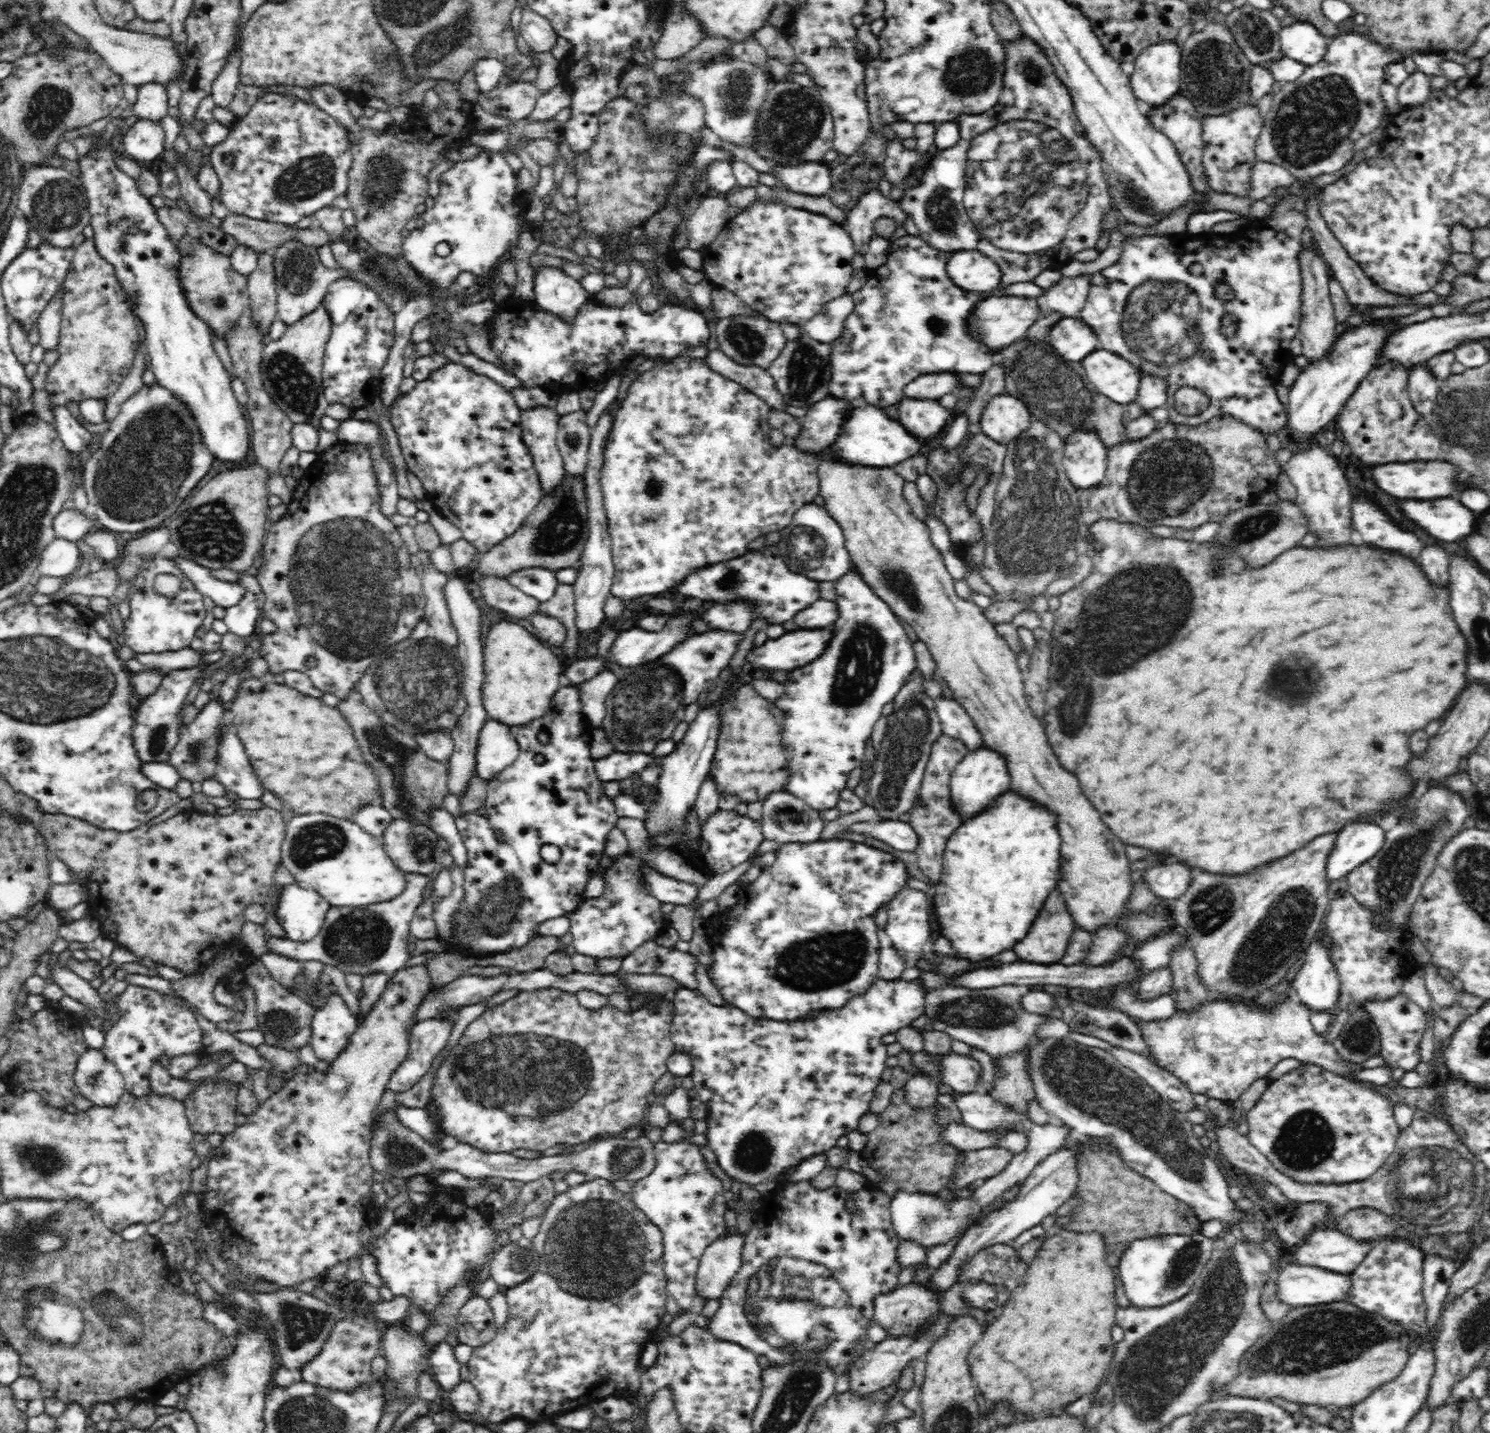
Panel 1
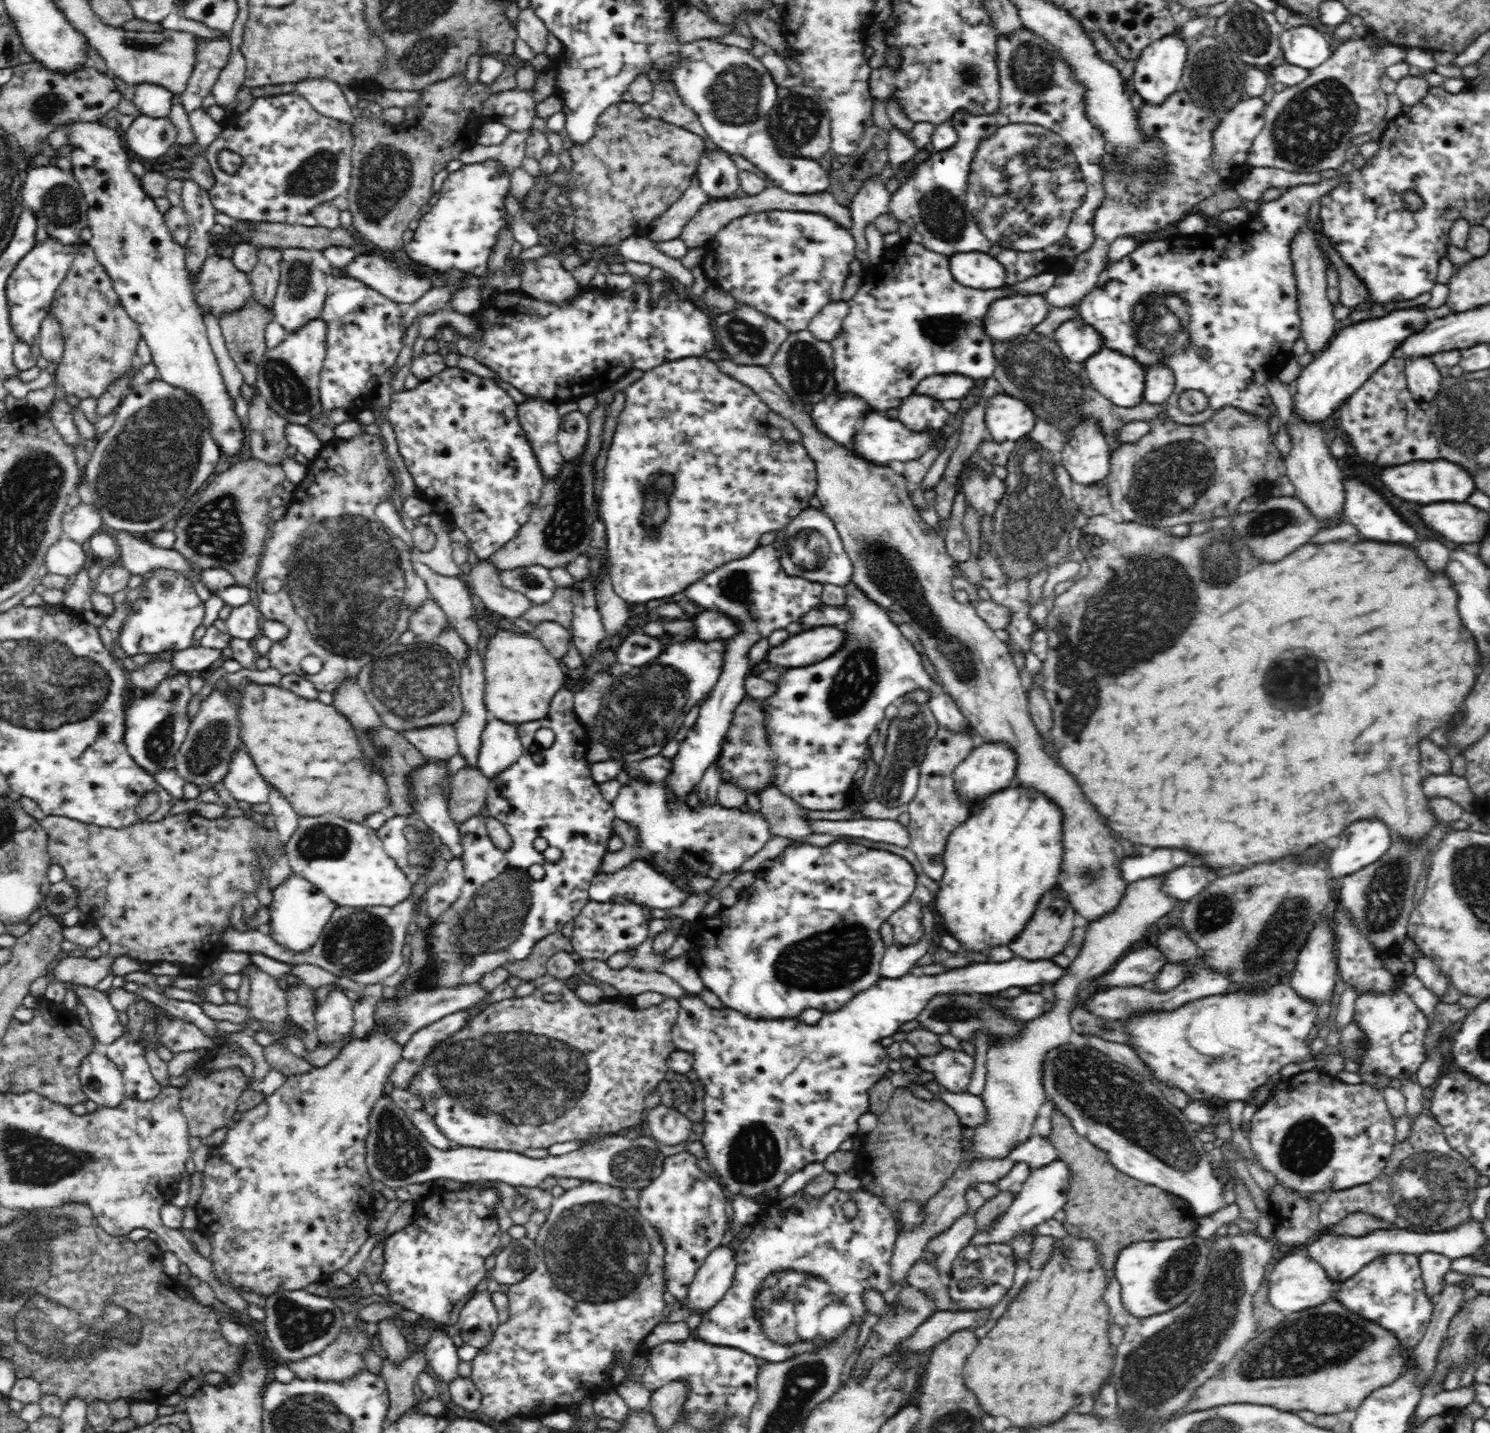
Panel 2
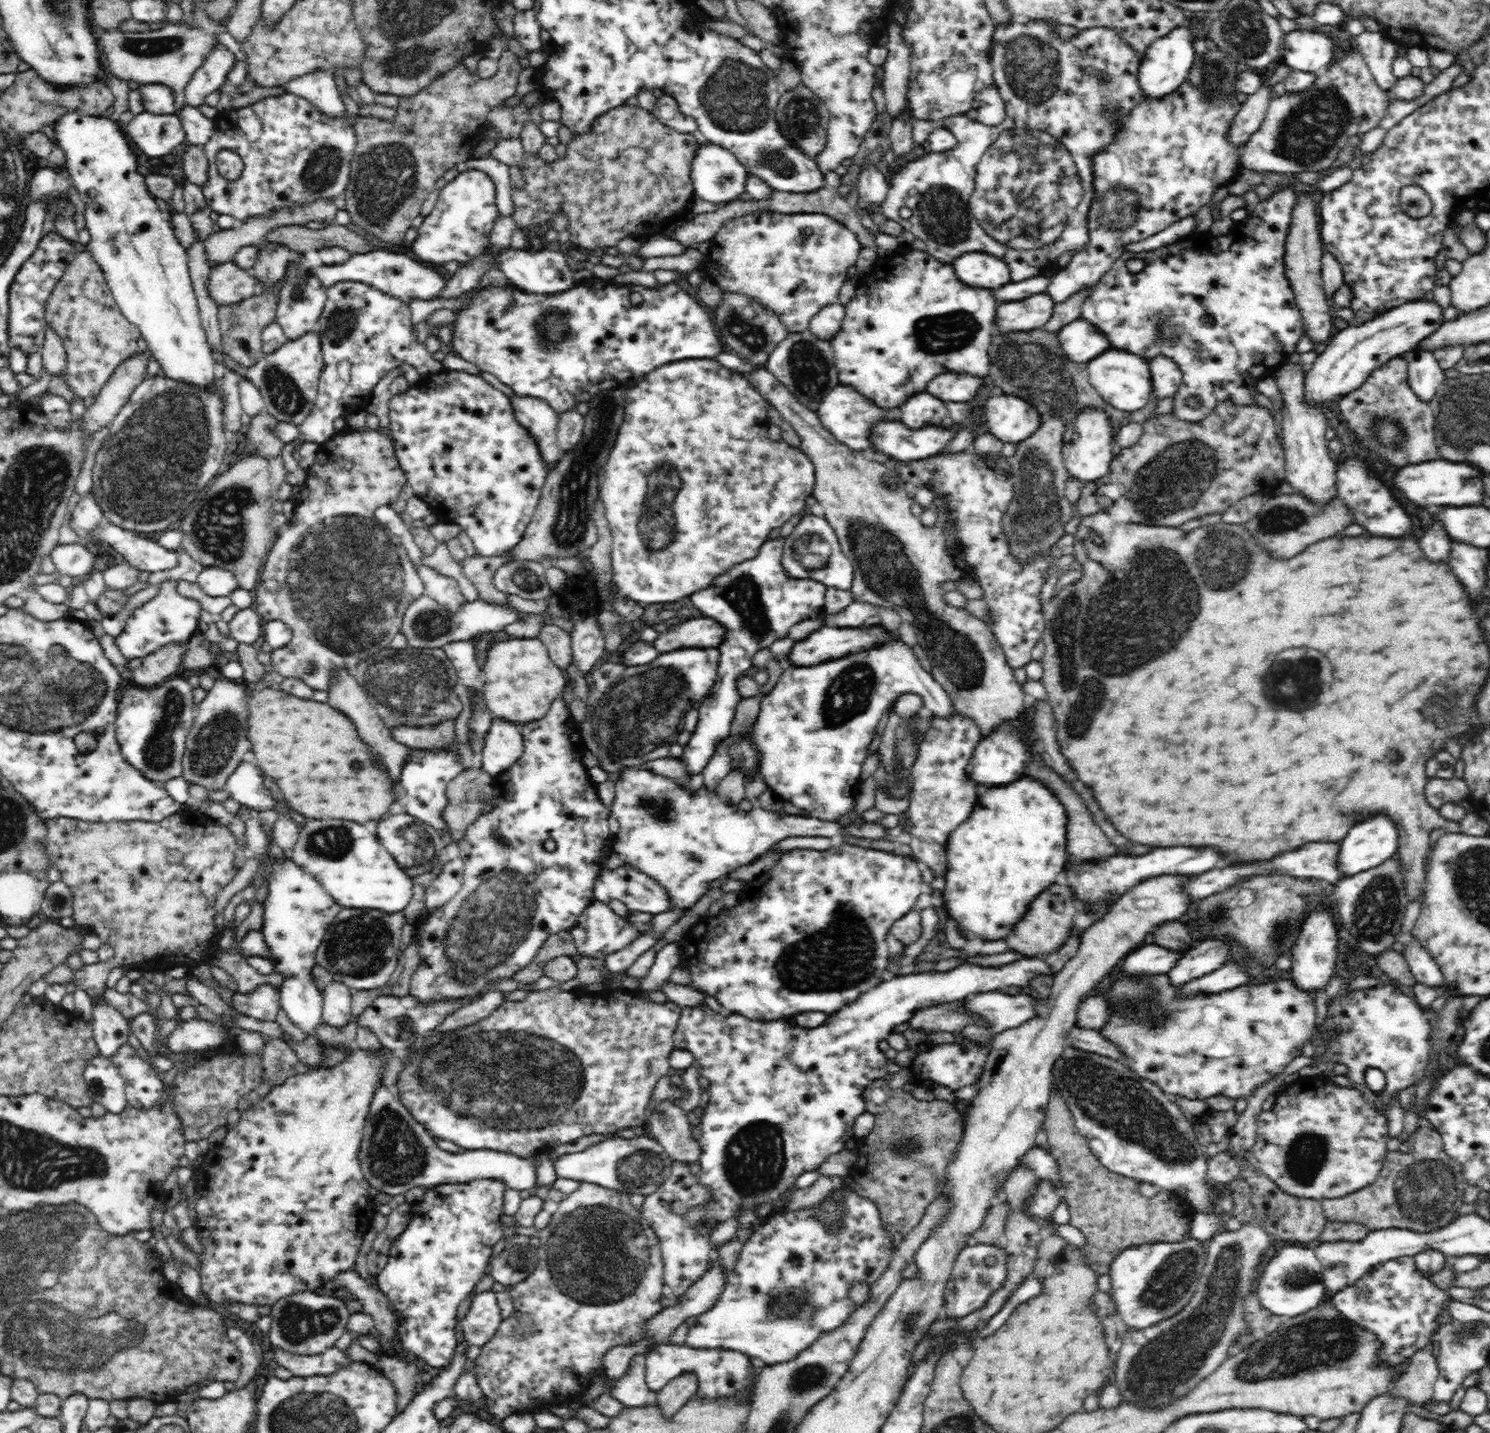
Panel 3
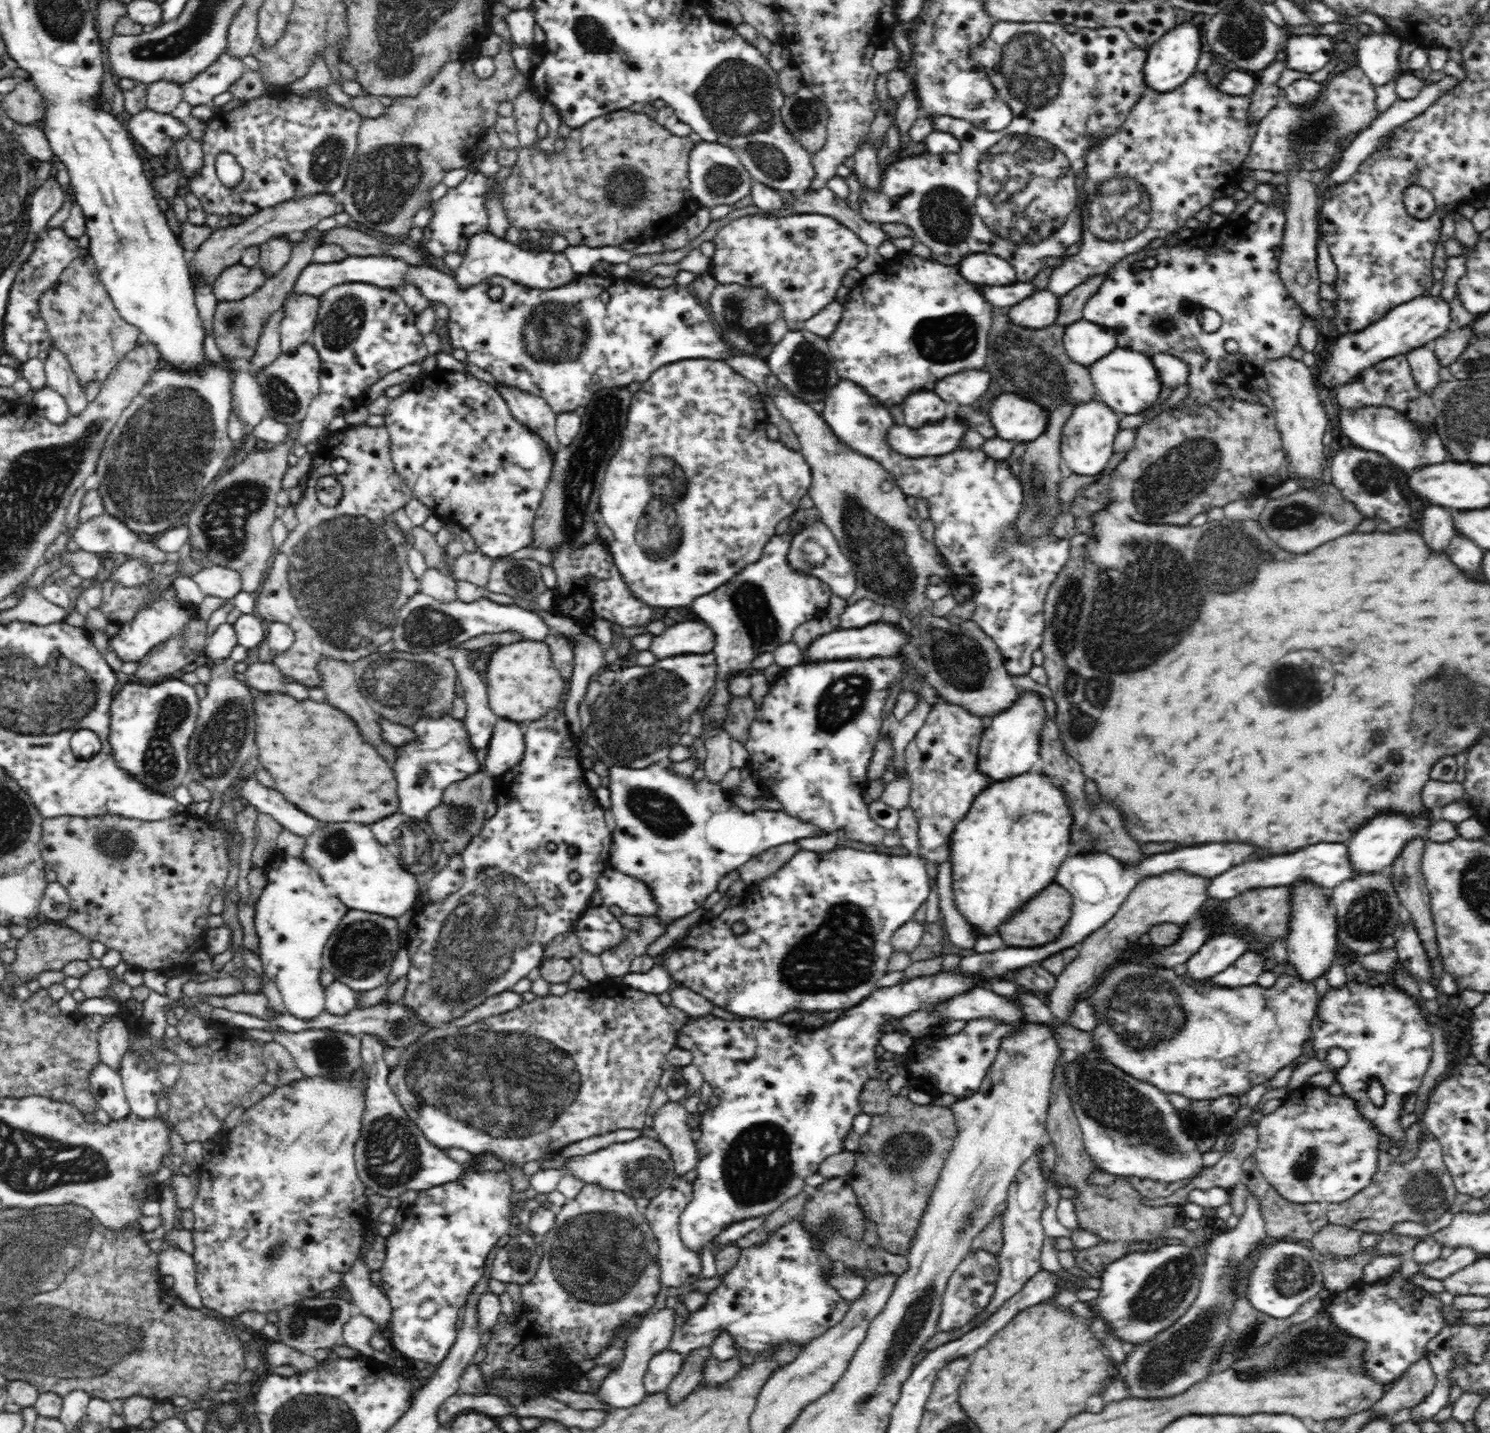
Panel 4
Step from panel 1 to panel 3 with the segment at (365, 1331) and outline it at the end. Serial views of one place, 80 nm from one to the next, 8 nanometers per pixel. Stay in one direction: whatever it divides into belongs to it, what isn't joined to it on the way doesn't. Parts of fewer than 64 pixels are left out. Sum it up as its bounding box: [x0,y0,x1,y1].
[274,1347,350,1377]

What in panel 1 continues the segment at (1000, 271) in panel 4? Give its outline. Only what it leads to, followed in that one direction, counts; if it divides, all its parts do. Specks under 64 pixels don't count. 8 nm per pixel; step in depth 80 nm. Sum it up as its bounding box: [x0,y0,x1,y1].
[946,250,1003,293]

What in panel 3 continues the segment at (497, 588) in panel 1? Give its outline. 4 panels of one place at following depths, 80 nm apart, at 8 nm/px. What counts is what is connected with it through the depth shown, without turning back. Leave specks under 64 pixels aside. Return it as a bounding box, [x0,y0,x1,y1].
[462,554,514,607]

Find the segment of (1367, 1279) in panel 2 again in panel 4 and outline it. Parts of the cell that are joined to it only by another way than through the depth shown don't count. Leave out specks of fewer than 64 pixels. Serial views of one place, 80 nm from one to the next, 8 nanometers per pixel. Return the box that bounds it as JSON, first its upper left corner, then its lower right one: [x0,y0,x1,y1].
[1326,1266,1445,1386]

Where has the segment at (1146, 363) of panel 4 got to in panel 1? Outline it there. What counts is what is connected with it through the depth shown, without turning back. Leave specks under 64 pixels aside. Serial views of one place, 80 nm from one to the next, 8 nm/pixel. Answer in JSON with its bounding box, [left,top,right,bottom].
[1081,348,1142,404]

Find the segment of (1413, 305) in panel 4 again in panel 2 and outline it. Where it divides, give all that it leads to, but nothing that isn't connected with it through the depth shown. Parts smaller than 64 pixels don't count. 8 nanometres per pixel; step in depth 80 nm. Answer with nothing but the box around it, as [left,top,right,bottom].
[1293,306,1435,425]

